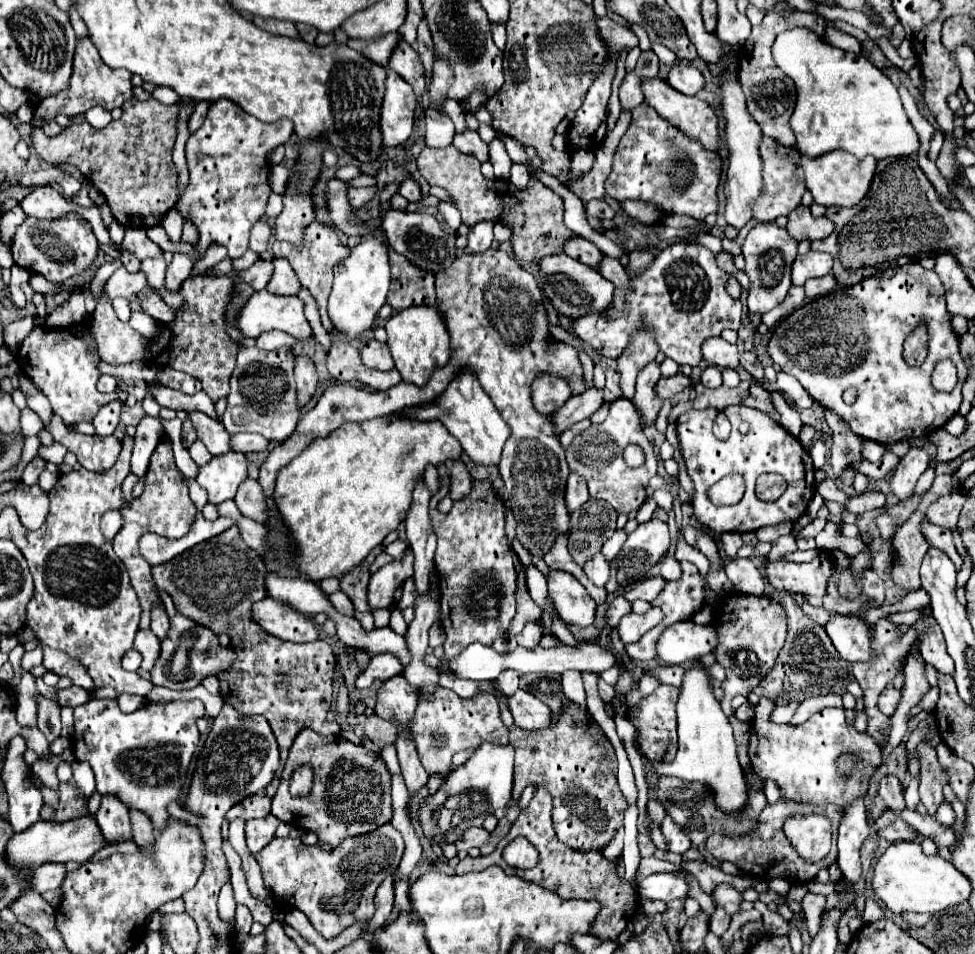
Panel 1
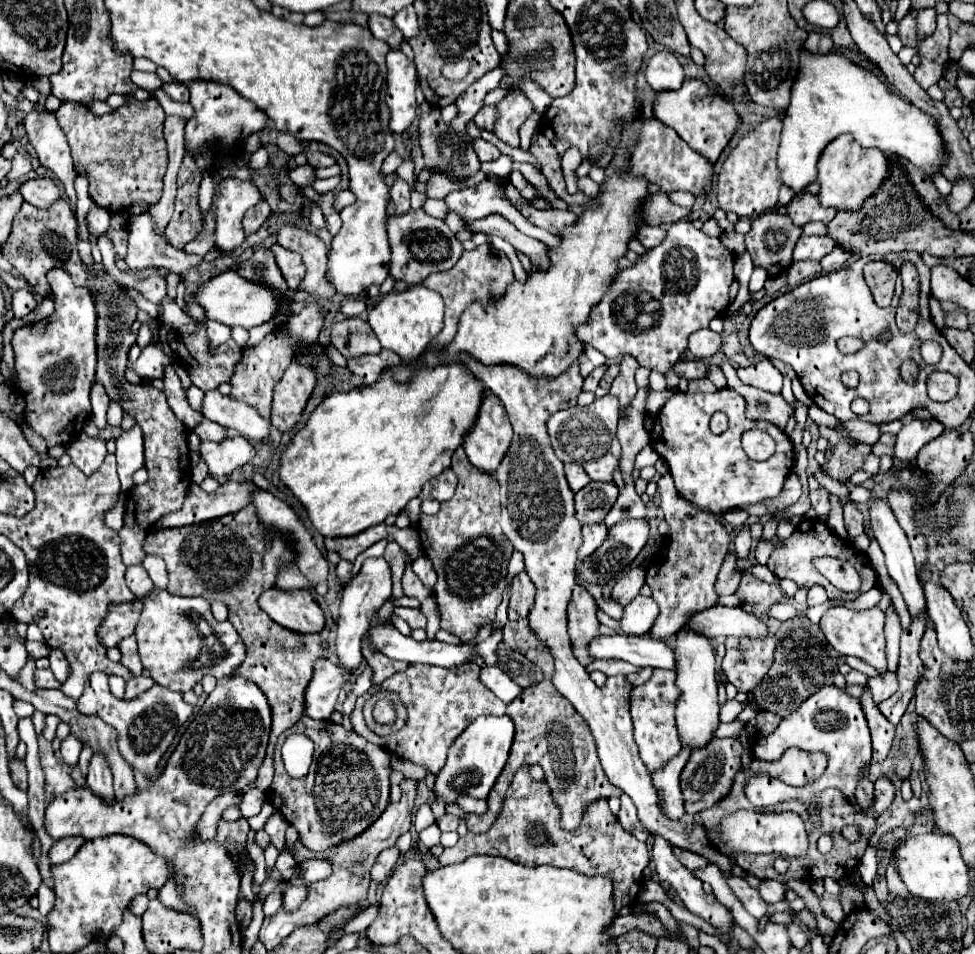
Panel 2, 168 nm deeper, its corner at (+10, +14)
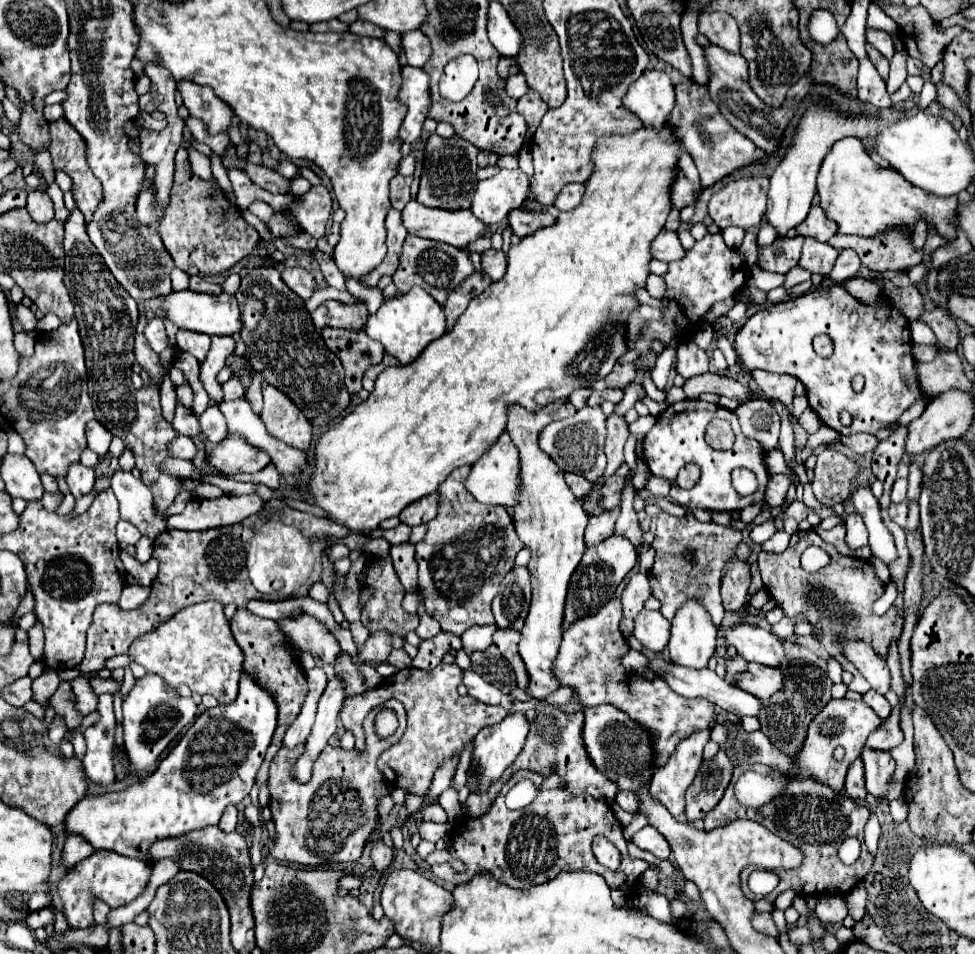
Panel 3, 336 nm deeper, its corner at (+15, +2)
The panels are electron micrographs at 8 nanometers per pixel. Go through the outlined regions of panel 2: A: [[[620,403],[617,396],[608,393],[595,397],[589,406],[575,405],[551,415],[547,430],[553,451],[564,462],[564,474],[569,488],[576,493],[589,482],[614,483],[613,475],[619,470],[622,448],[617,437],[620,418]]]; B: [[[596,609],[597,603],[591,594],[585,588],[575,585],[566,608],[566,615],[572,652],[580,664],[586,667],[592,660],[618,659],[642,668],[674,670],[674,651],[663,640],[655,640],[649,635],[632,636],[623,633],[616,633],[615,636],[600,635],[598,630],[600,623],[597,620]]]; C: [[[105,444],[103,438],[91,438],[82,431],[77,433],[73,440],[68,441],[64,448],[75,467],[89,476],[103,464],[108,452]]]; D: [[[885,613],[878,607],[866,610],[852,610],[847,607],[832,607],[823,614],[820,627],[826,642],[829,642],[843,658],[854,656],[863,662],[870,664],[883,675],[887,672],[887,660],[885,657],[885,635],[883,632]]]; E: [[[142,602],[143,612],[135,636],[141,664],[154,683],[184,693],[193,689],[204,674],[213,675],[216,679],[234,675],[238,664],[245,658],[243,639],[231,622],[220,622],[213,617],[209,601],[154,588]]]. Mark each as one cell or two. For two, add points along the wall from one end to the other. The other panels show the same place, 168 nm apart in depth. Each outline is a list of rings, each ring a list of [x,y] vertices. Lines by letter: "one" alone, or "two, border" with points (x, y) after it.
A: two, border (564, 463), (576, 463), (590, 481)
B: two, border (600, 635), (595, 636), (585, 646), (585, 650), (592, 659)
C: one
D: one
E: one

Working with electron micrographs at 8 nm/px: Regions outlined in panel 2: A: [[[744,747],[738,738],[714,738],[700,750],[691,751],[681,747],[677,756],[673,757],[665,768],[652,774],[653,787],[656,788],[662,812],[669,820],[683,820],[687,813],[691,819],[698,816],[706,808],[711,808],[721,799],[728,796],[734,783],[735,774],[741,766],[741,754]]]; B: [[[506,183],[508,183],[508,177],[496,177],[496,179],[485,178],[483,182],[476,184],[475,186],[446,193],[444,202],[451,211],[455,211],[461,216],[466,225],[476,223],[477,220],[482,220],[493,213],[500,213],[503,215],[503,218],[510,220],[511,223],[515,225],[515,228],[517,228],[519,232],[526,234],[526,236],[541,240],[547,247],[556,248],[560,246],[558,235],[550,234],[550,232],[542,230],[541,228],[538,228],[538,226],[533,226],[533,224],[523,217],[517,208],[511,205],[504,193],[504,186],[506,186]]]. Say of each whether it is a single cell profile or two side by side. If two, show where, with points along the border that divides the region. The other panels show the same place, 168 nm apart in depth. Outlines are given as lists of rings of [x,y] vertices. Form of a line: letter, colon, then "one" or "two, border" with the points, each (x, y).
A: two, border (691, 751), (679, 773), (679, 787), (683, 800), (683, 809), (686, 812)
B: one

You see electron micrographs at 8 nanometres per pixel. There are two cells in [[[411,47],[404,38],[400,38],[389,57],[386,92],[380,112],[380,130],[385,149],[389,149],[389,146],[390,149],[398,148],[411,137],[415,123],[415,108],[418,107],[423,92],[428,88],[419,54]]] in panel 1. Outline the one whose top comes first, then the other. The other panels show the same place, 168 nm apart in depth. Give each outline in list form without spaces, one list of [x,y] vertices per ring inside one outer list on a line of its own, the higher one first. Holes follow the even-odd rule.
[[[400,38],[389,57],[387,69],[394,70],[396,74],[407,81],[415,91],[419,102],[428,86],[425,82],[425,69],[421,60],[419,60],[419,54],[411,47],[404,41],[404,38]]]
[[[388,69],[386,92],[380,112],[380,130],[385,149],[398,148],[404,144],[415,123],[418,101],[413,88],[394,70]]]

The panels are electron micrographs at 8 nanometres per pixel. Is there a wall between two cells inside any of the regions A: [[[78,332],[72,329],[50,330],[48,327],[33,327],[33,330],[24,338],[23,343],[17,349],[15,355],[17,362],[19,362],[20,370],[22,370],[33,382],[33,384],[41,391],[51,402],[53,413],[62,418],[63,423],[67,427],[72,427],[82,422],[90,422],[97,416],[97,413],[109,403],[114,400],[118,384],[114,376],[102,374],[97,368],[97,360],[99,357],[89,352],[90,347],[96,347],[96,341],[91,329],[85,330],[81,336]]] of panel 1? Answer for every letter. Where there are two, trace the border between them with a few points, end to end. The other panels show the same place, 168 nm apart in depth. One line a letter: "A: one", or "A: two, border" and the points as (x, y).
A: two, border (102, 374), (96, 381), (95, 386), (100, 392), (112, 395)

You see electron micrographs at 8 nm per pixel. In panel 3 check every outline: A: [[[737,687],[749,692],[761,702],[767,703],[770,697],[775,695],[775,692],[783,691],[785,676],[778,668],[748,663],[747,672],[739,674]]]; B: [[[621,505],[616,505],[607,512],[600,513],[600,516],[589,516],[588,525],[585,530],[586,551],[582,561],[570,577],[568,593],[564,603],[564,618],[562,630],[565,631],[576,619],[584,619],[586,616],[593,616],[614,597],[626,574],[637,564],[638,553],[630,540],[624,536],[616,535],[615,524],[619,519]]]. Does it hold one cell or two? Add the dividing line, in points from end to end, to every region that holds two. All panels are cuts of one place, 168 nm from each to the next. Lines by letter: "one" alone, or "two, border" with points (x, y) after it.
A: one
B: two, border (615, 533), (596, 545), (587, 547)

